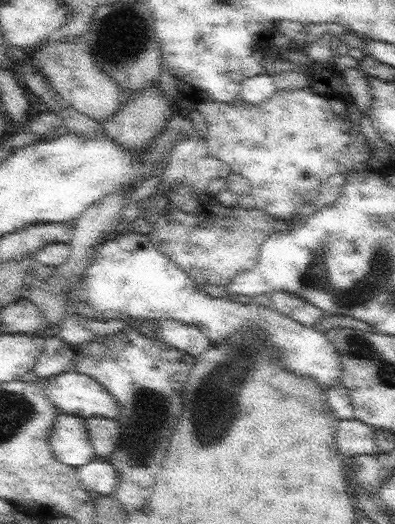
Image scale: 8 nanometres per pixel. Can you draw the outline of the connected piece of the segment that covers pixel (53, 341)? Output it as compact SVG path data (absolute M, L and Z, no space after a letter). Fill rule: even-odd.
M59 335L49 337L33 367L36 379L46 379L71 370L75 352L75 347L62 341Z

